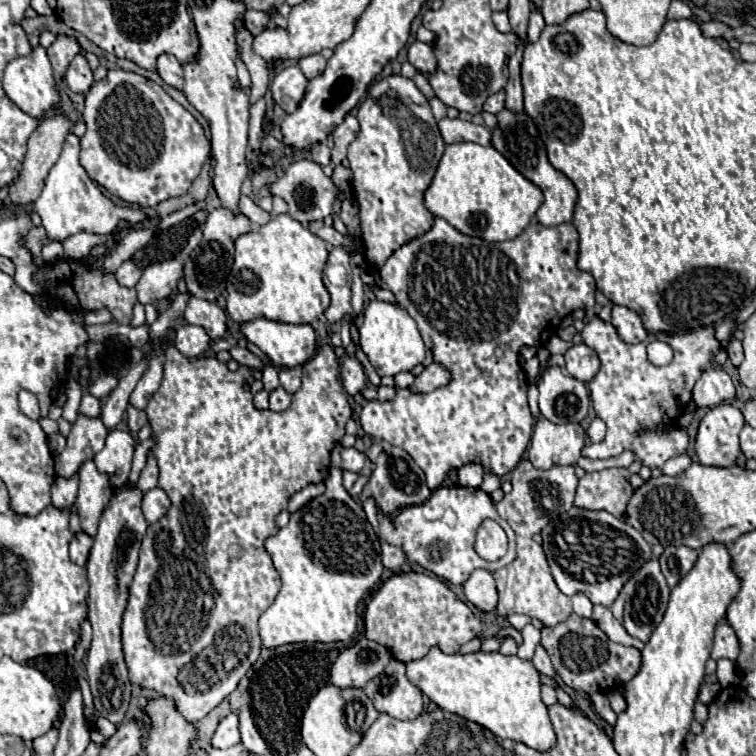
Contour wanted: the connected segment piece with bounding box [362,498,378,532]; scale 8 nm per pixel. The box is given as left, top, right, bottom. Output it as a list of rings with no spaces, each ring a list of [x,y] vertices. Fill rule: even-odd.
[[[368,498],[368,500],[364,500],[362,502],[362,506],[364,506],[364,512],[366,512],[366,516],[368,516],[368,522],[374,526],[374,530],[378,532],[378,520],[376,520],[376,502],[374,502],[374,498]]]

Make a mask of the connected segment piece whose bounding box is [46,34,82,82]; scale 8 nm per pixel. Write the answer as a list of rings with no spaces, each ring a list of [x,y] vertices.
[[[62,34],[56,36],[54,44],[46,50],[46,52],[48,52],[48,58],[50,58],[50,64],[52,64],[52,68],[54,68],[54,76],[56,76],[58,82],[62,80],[64,70],[66,70],[66,66],[70,64],[70,60],[72,60],[80,50],[82,50],[82,48],[80,48],[80,44],[78,44],[76,38],[72,38],[72,36],[62,36]]]

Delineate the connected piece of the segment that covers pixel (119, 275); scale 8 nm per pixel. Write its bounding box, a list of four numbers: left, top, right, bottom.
[116,260,140,288]

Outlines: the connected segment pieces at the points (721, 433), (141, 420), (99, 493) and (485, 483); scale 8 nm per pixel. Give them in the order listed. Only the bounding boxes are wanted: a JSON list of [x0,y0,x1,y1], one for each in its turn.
[[696,404,744,466],[126,404,146,432],[76,460,112,536],[480,468,502,494]]

